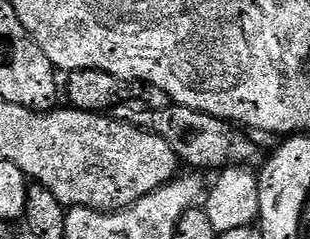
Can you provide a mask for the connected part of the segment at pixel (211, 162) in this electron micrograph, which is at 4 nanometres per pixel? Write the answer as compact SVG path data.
M172 102L165 108L140 107L137 109L118 107L115 112L116 119L125 124L134 124L137 128L163 138L163 142L167 142L167 146L175 150L178 161L182 165L190 164L193 167L190 169L222 170L230 166L253 166L253 163L256 165L262 159L256 142L252 140L254 137L248 131L230 124L227 120L220 120L206 112L196 112L187 106Z

